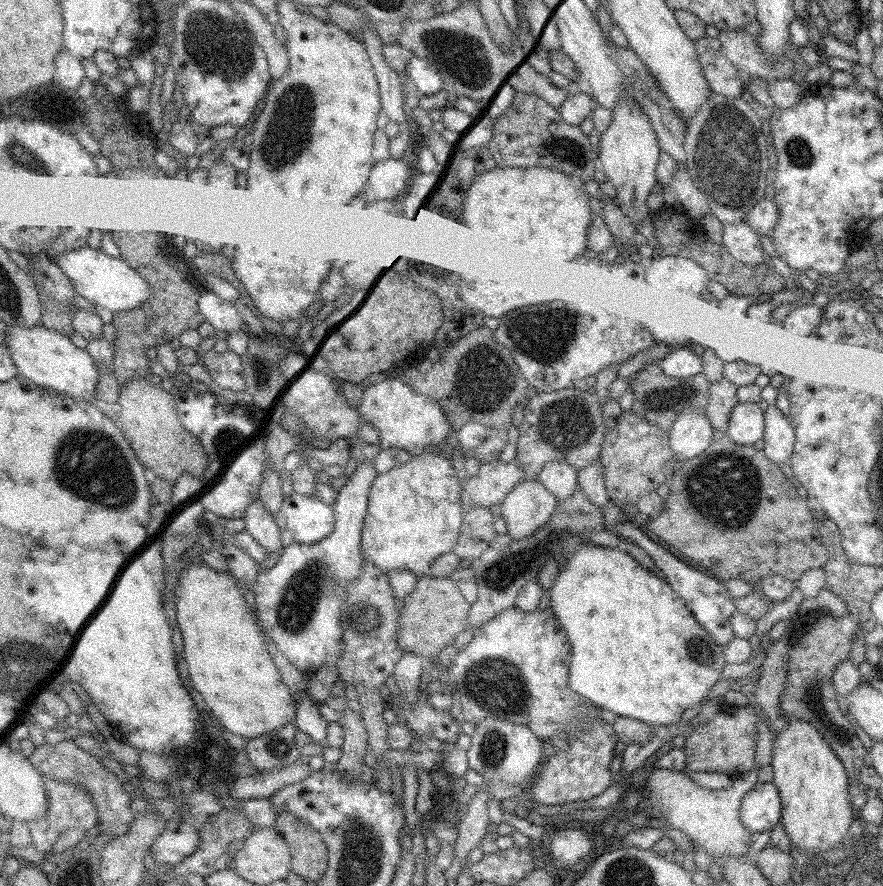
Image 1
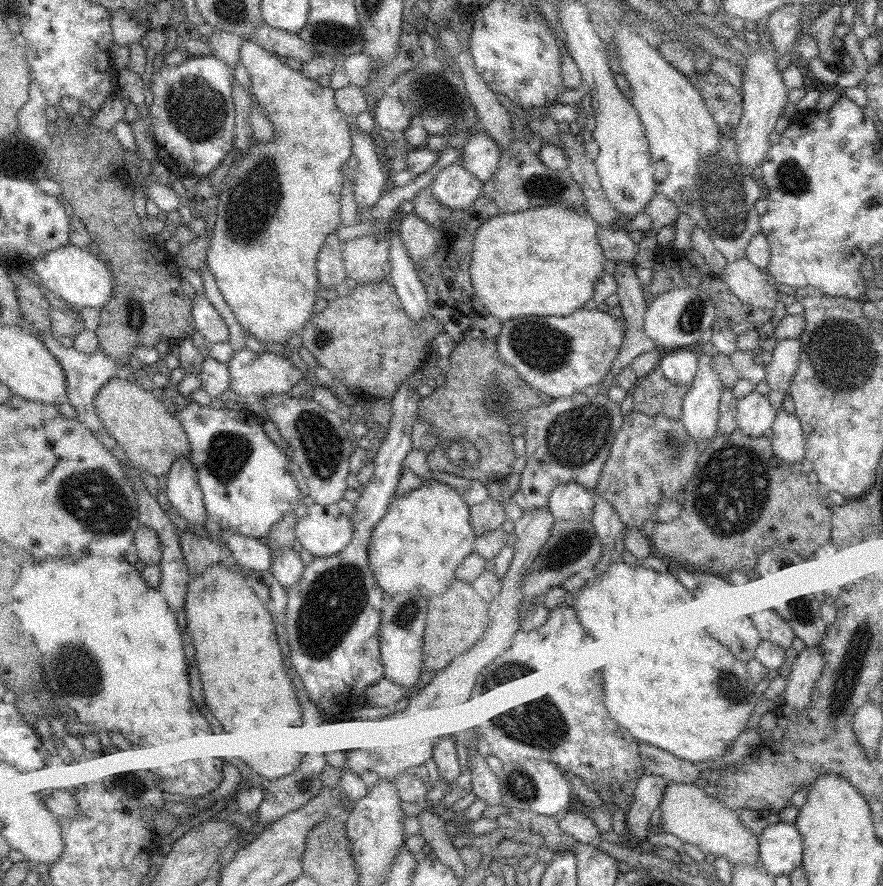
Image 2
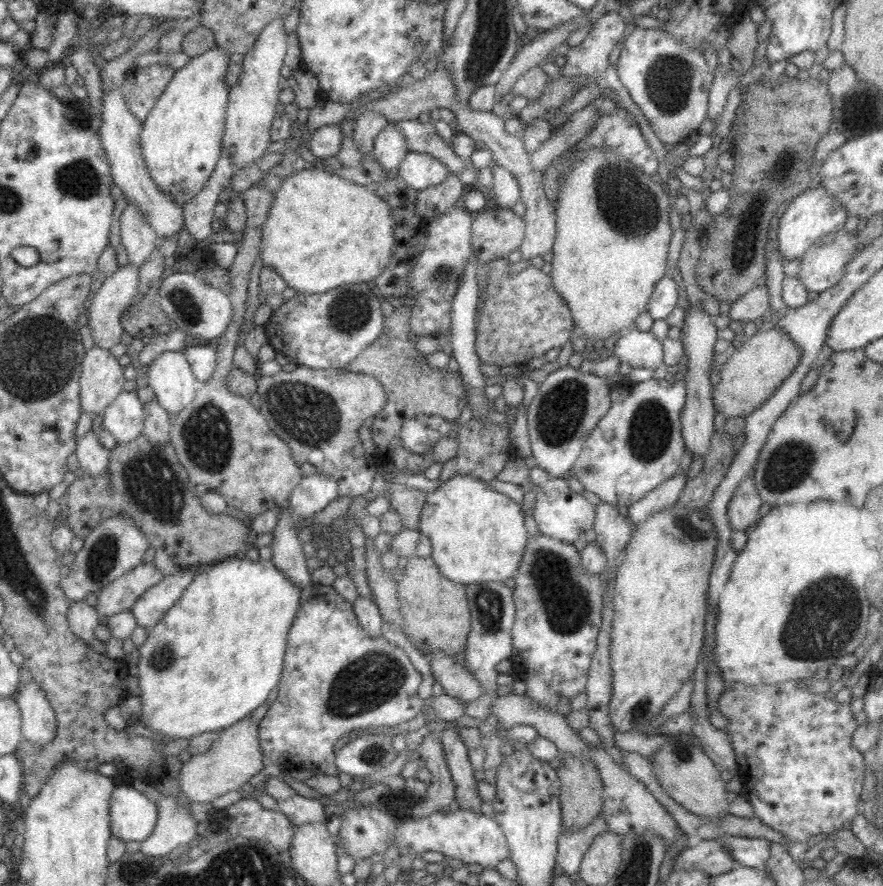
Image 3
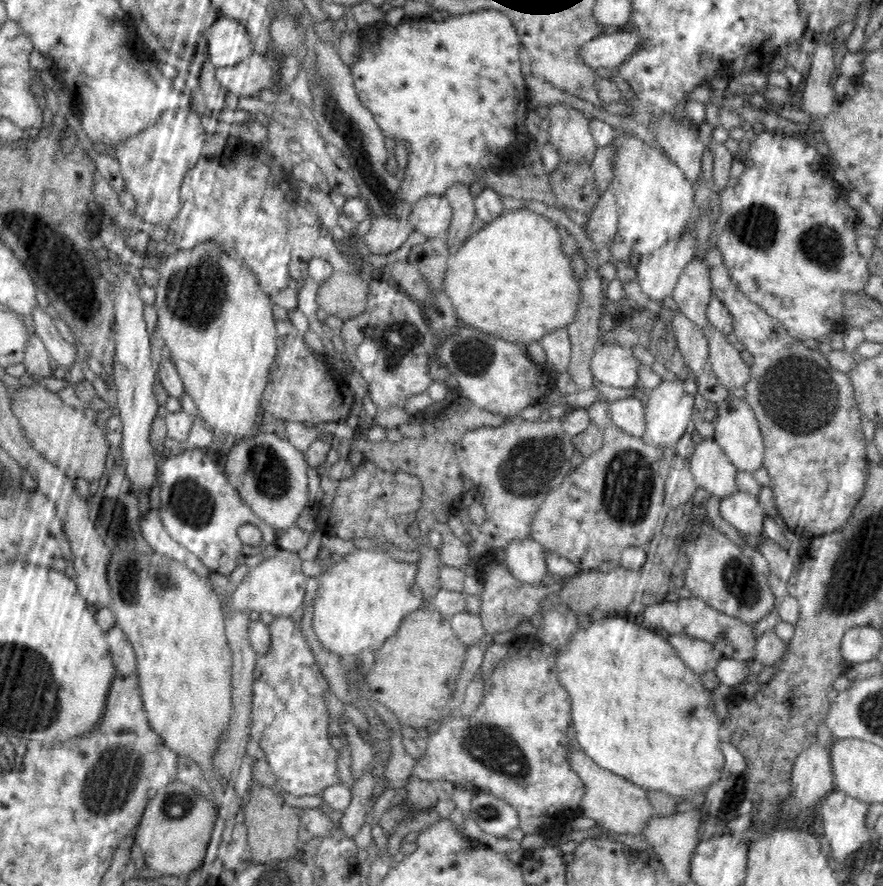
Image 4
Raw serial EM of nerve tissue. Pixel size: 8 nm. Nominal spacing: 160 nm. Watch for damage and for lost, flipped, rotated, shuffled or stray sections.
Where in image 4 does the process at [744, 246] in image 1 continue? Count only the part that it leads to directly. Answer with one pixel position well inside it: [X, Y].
[730, 370]

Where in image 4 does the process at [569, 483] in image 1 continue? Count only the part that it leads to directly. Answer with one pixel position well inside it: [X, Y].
[526, 560]

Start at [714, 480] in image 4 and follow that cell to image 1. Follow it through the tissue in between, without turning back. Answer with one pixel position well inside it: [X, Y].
[747, 420]

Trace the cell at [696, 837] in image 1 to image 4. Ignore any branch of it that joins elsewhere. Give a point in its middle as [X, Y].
[622, 807]

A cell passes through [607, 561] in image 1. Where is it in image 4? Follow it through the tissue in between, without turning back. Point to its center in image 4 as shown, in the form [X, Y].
[636, 710]

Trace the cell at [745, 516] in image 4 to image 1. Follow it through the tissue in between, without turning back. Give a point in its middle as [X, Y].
[779, 437]

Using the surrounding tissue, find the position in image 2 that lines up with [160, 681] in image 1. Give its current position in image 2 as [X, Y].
[185, 713]

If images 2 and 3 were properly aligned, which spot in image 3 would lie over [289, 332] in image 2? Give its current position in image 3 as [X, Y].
[588, 304]

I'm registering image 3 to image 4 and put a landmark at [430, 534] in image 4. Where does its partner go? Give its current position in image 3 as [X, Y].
[408, 478]

